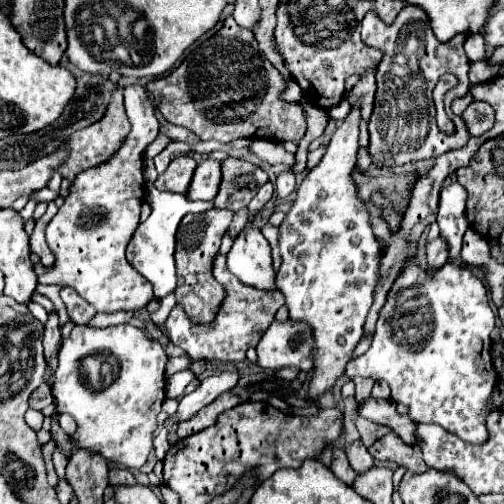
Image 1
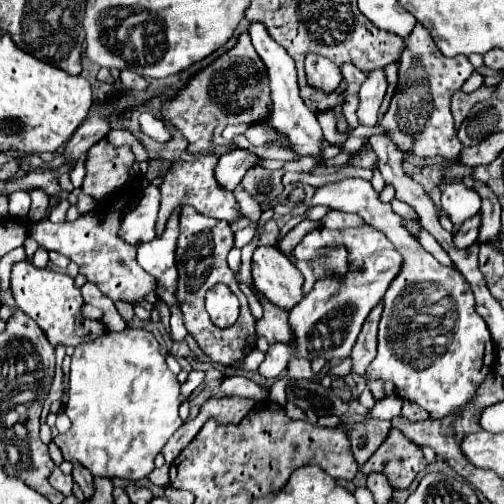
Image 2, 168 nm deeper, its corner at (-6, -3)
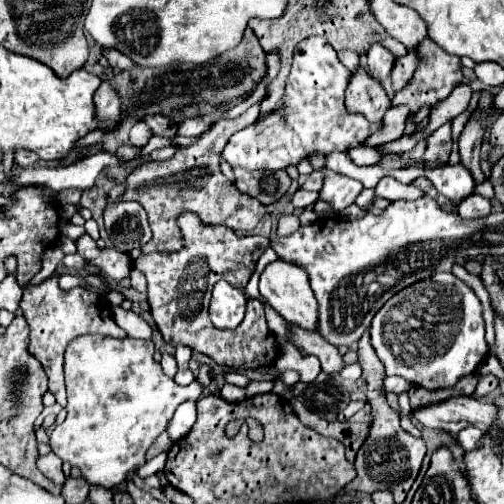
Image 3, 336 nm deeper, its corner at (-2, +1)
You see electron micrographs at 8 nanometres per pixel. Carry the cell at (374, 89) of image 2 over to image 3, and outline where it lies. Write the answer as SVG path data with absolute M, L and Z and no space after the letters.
M379 44L371 46L371 50L367 52L369 76L371 76L375 82L379 82L379 84L385 84L385 80L391 76L393 62L395 62L395 56L393 56L387 48L383 48L383 46L379 46Z

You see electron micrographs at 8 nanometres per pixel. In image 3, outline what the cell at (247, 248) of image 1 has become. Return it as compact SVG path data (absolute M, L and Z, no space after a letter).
M275 260L275 262L267 264L259 276L259 292L287 322L303 326L307 330L315 330L317 306L315 306L315 296L309 286L307 272L303 268L289 264L285 260Z

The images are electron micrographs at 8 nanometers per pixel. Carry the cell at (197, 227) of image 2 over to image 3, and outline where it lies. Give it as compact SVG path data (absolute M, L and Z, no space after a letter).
M187 210L177 216L177 226L183 234L181 250L171 254L141 254L137 260L133 260L133 266L147 278L151 314L163 338L171 344L185 344L191 350L209 356L217 364L235 370L249 370L273 364L279 350L275 336L267 328L264 306L260 300L248 300L245 317L233 330L215 328L207 316L207 306L215 282L227 280L233 286L245 286L253 274L255 262L269 246L269 238L239 236L227 226L203 224L197 214Z

